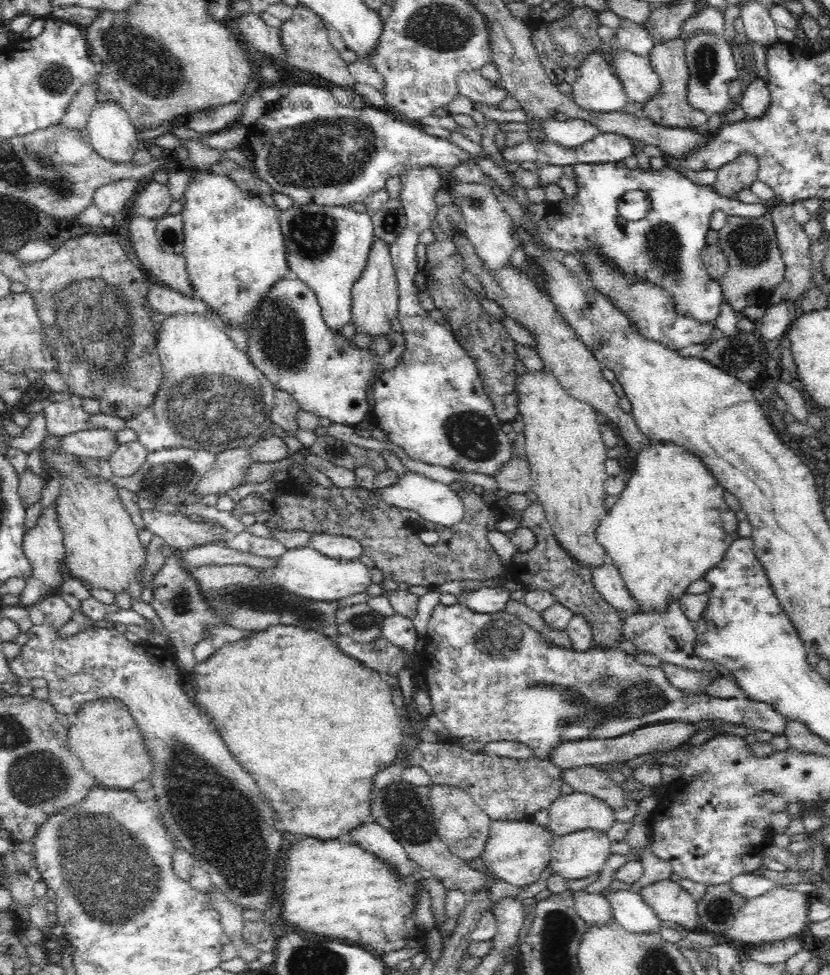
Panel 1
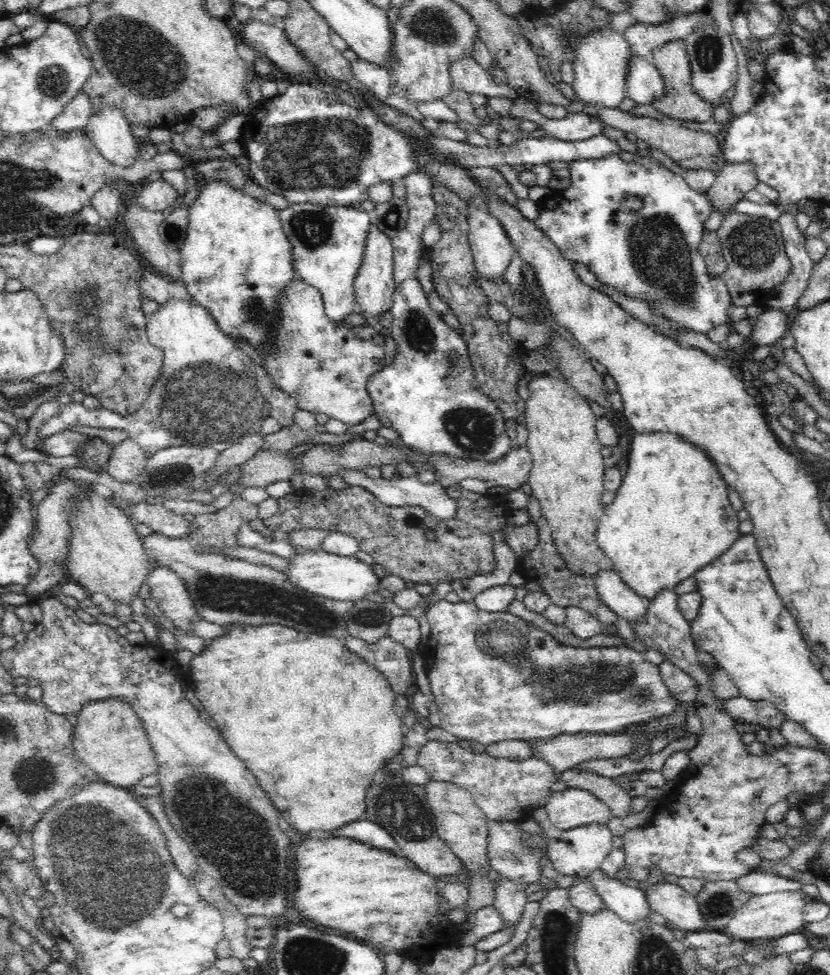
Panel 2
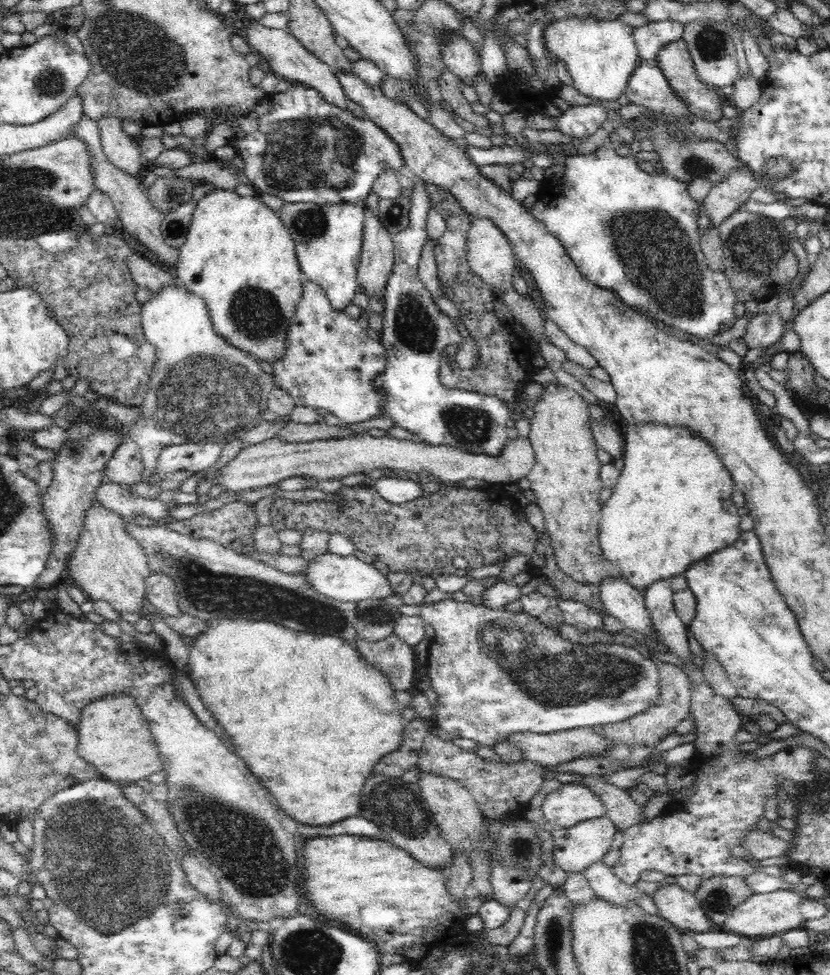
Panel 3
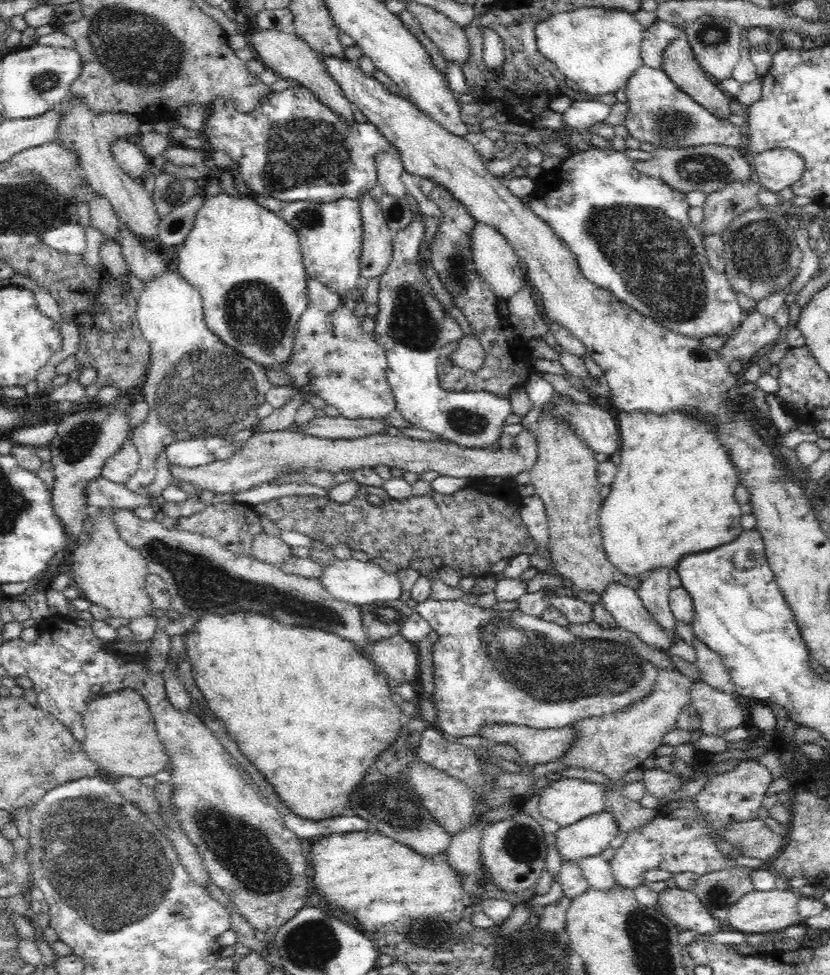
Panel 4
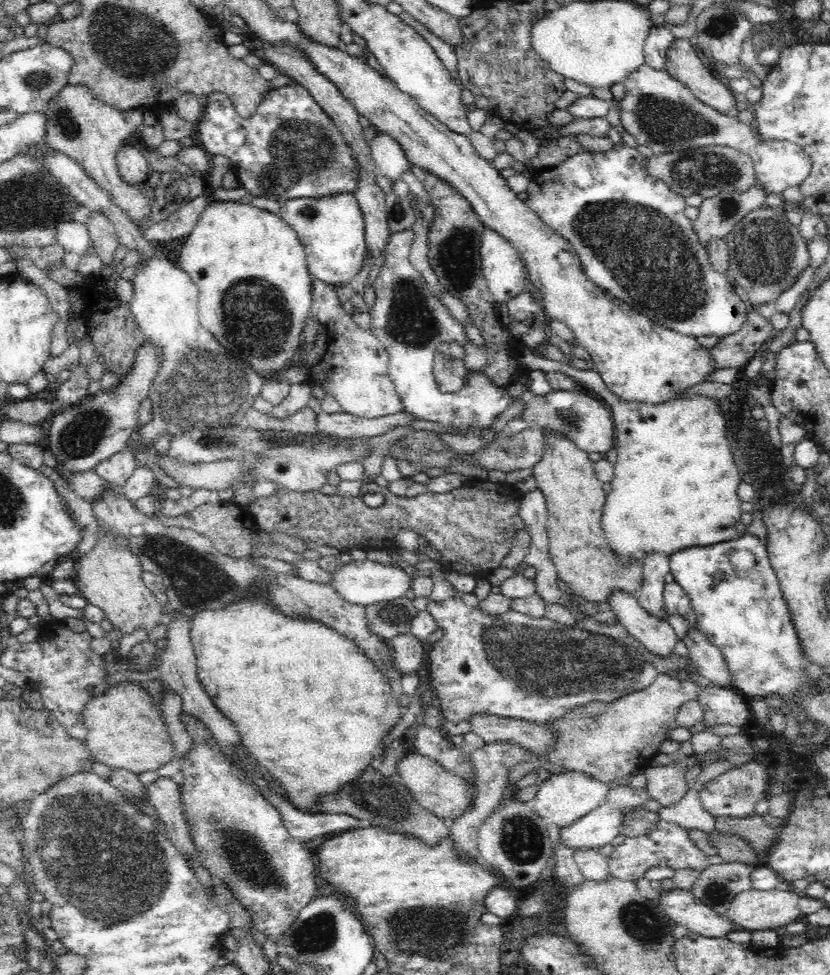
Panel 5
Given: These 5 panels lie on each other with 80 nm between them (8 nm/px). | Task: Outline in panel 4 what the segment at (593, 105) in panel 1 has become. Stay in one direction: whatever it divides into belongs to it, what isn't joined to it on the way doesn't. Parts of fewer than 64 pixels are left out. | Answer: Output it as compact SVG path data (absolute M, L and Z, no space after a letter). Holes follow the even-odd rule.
M578 9L572 13L554 14L548 21L537 26L537 49L542 56L556 65L556 68L578 84L580 91L590 95L615 94L623 90L634 74L643 65L640 42L645 28L633 14L624 10L608 12L604 9Z

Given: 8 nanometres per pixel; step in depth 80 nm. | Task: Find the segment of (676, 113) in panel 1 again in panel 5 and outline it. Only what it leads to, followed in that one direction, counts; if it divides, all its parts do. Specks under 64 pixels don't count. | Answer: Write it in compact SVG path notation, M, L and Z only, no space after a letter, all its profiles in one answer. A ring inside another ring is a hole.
M675 38L674 42L668 48L666 71L677 82L680 82L686 89L690 90L692 94L698 98L698 101L716 109L719 113L728 116L736 116L740 110L736 102L741 98L735 95L731 88L726 83L720 82L713 74L713 70L701 58L697 47L694 46L689 39Z

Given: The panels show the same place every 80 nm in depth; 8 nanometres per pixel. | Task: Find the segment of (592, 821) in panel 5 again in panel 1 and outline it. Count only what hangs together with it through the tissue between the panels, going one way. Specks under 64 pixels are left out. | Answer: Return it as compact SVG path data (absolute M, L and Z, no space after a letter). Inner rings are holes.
M596 829L579 830L553 836L549 867L566 880L580 880L599 872L612 854L612 841Z

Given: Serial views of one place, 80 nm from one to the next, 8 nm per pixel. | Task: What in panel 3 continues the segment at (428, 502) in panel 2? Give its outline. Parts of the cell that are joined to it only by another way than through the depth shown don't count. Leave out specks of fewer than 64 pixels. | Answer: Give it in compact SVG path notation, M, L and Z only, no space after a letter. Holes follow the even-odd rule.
M385 477L376 479L368 486L373 486L381 498L394 505L412 502L416 498L428 498L430 496L428 492L422 489L420 482L417 483L412 481L412 479L404 480Z

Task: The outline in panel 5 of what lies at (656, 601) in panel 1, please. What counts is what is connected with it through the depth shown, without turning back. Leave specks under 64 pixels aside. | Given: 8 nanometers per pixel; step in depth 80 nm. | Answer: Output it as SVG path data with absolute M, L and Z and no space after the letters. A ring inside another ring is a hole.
M596 370L586 373L584 383L606 400L614 422L614 449L618 451L618 460L614 464L612 492L607 494L601 521L607 544L619 558L620 566L630 566L630 562L644 564L646 553L664 553L670 558L682 549L712 546L746 534L747 526L741 521L742 502L737 494L744 479L738 474L731 442L727 438L729 422L726 422L718 401L702 394L675 398L661 402L661 405L622 401L608 390Z

